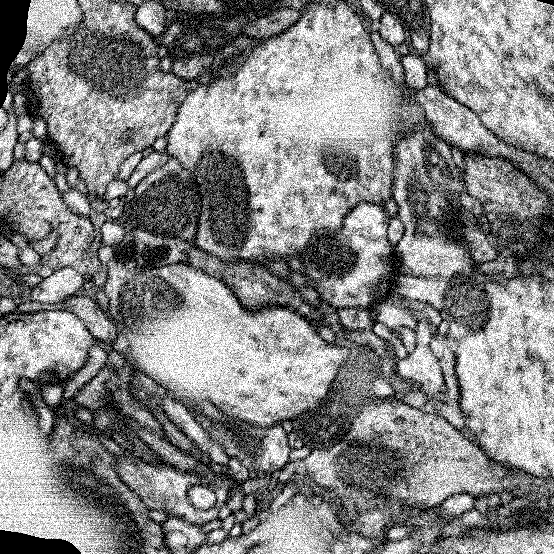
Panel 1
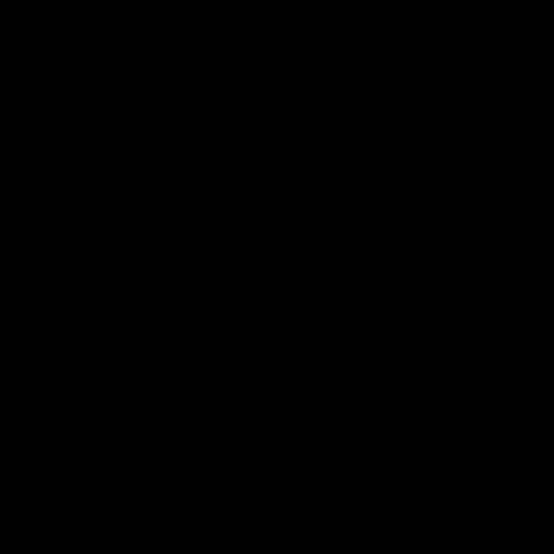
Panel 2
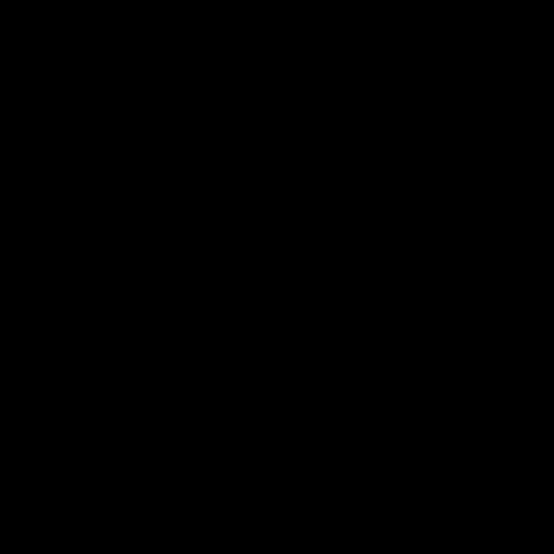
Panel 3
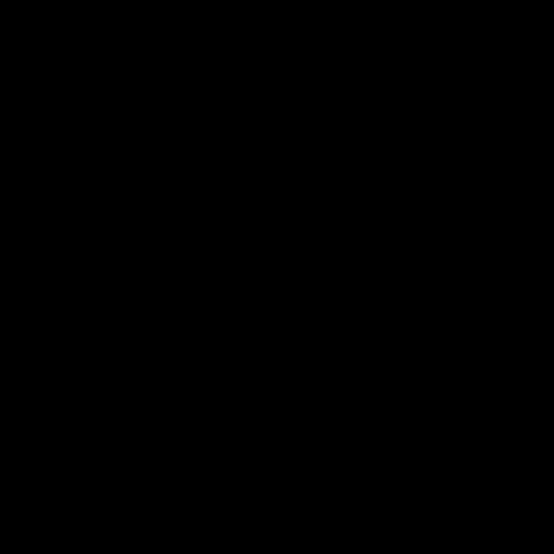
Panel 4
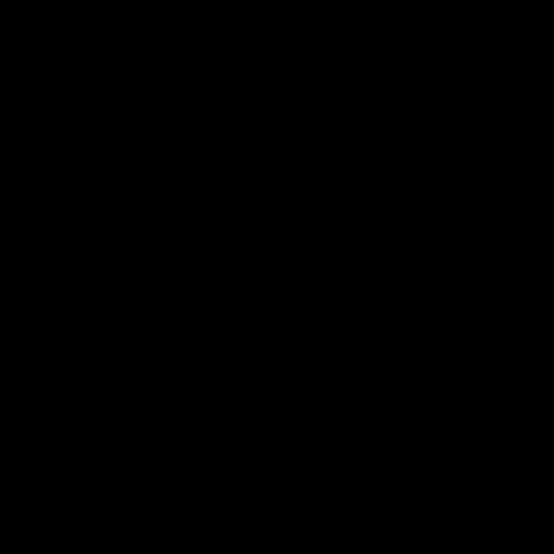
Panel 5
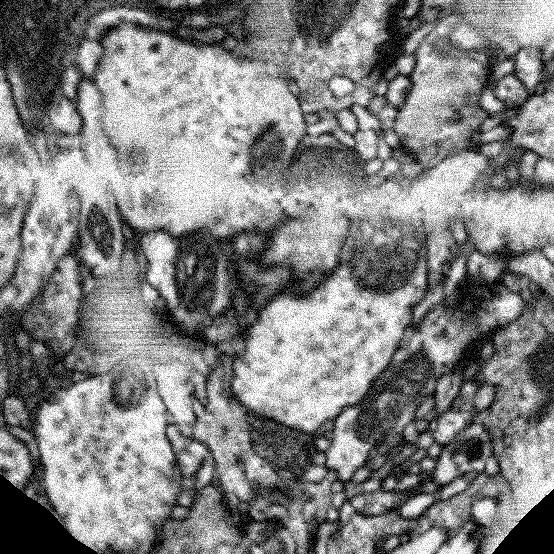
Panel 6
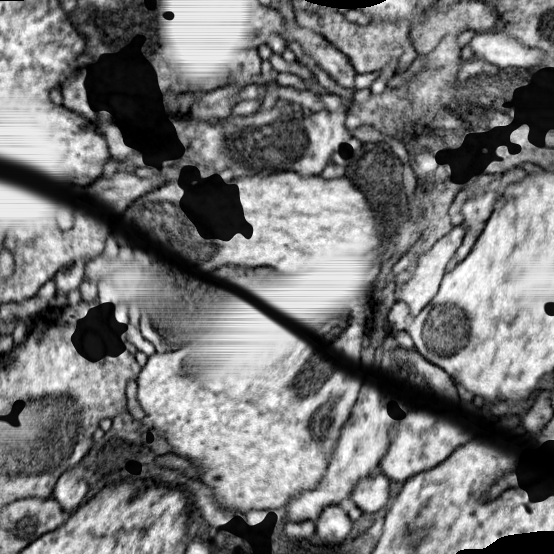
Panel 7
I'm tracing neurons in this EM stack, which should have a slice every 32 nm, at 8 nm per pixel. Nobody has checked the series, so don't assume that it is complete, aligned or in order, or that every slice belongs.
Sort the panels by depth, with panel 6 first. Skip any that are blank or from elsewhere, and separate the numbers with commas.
6, 7, 1

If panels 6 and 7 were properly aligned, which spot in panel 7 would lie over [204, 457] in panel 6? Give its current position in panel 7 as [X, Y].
[467, 197]

